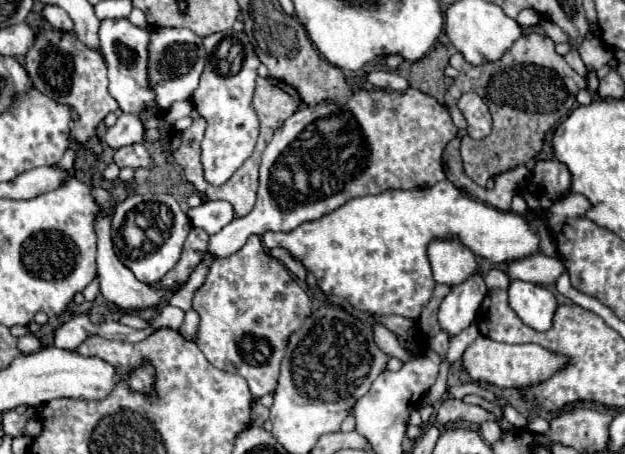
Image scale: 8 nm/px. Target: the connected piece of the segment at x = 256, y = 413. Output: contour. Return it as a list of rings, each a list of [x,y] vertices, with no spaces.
[[[255,400],[253,406],[251,406],[251,424],[263,426],[265,420],[269,420],[269,408],[265,408],[259,400]]]

